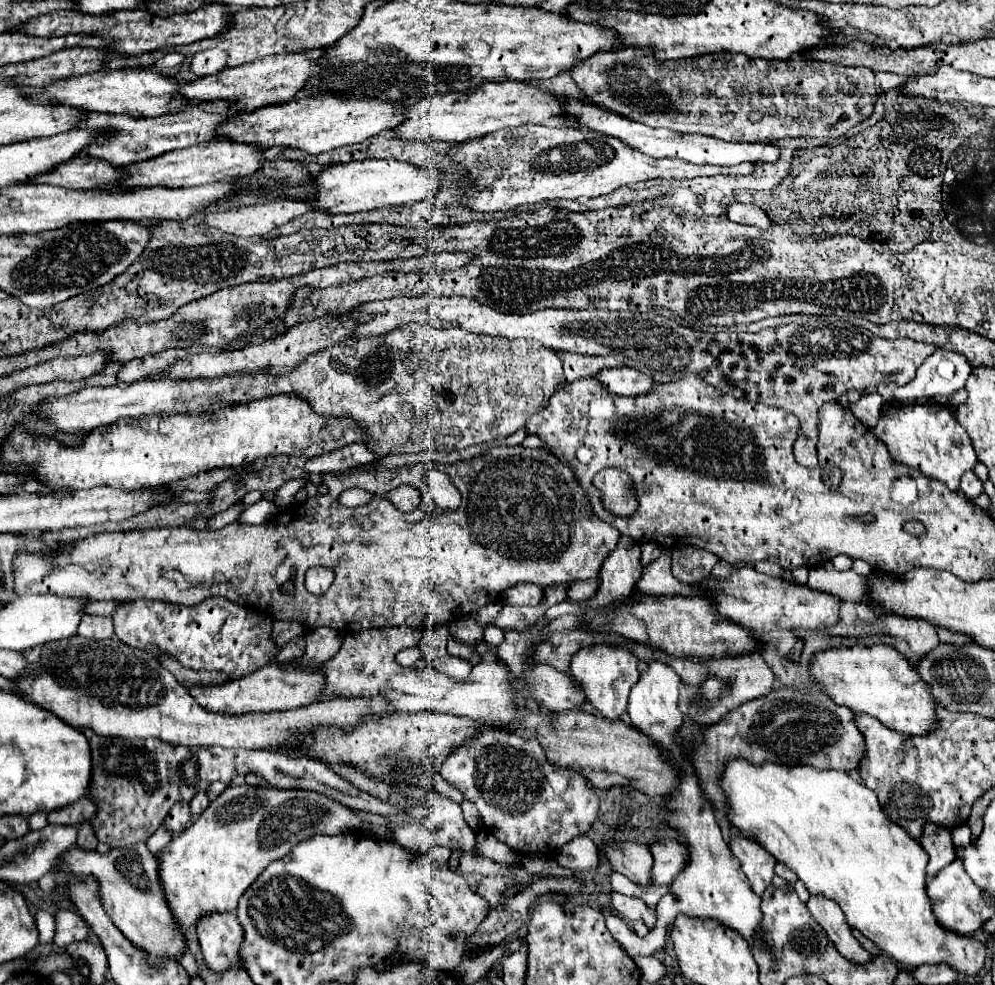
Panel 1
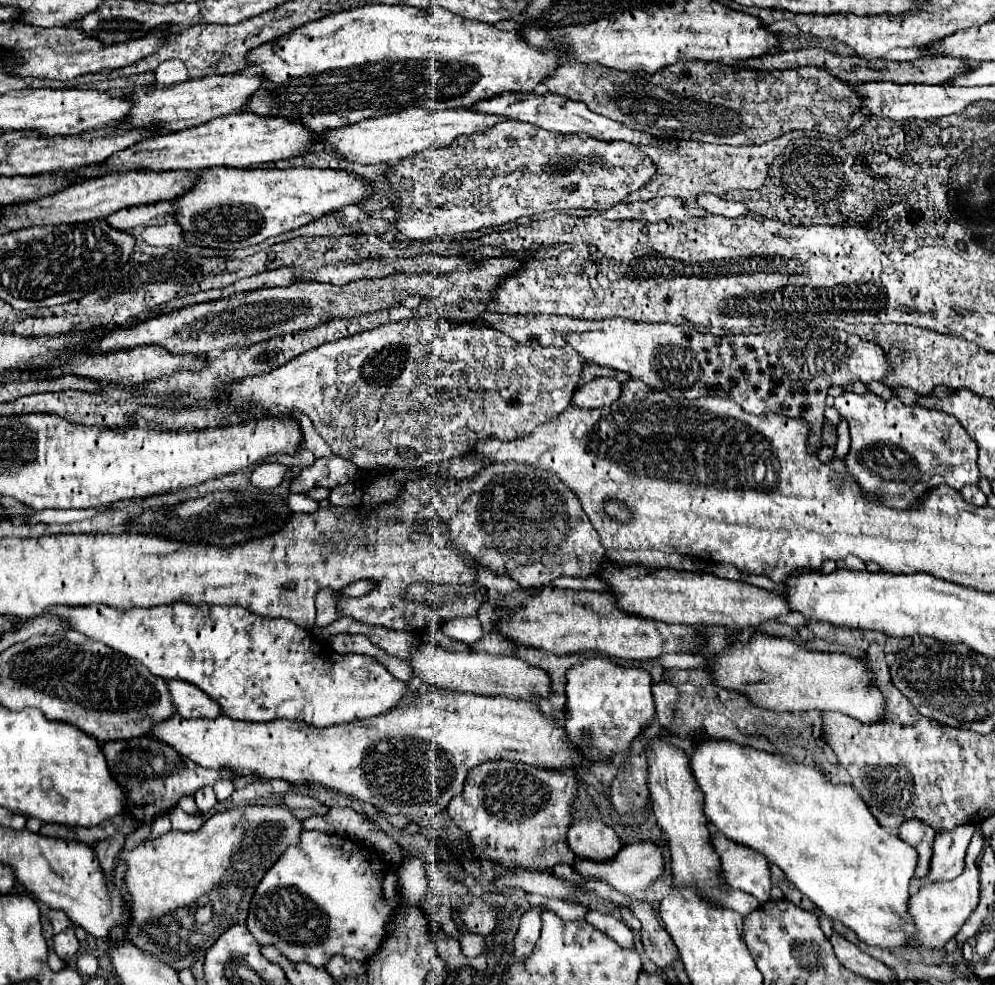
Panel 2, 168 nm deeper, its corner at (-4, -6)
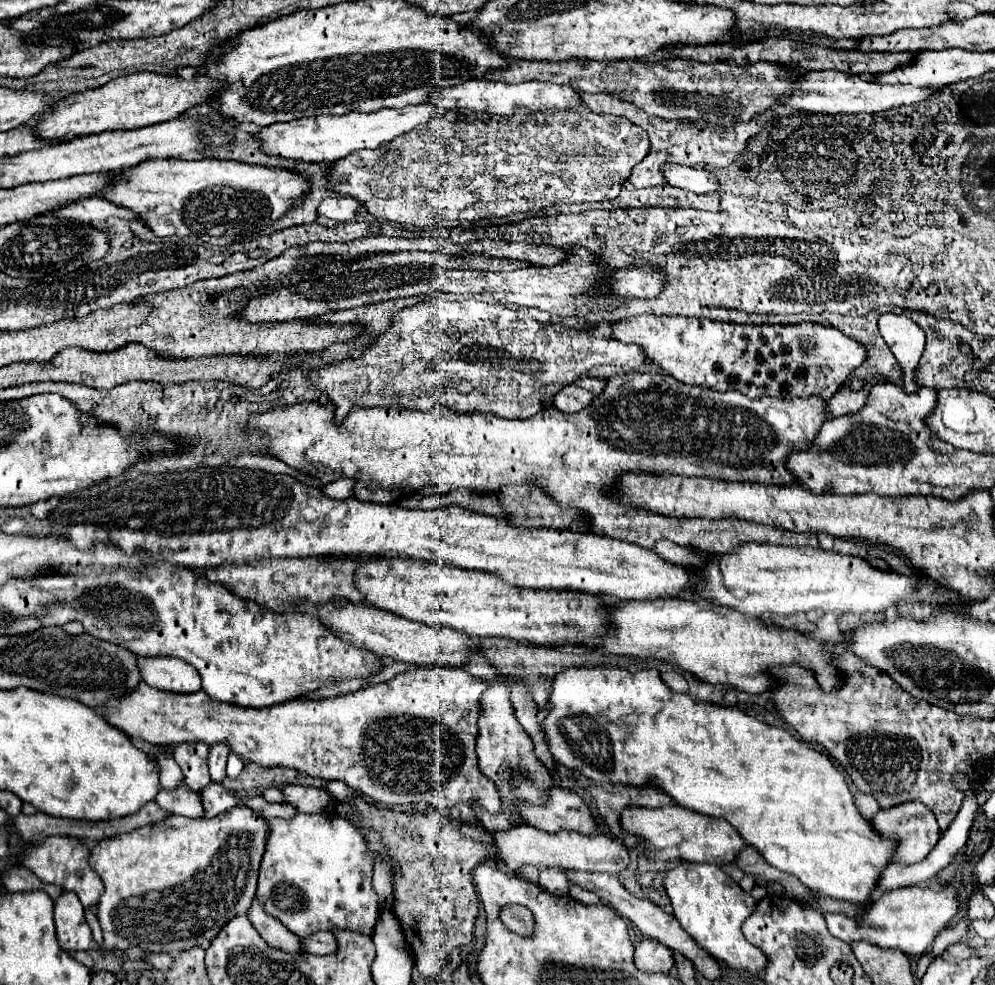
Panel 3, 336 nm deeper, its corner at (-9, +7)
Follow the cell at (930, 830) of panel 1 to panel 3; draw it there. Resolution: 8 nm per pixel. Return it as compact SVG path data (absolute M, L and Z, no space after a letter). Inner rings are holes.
M910 800L910 802L898 804L888 810L880 810L870 820L870 824L880 836L886 836L886 838L892 838L898 842L892 862L900 862L900 864L922 862L928 856L928 852L934 848L934 844L938 844L938 836L940 836L940 828L938 828L938 822L934 820L934 814L930 812L930 808L926 808L918 800Z

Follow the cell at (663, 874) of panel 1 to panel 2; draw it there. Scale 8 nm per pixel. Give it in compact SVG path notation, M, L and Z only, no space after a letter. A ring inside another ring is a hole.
M649 841L629 843L619 851L617 857L613 857L611 861L605 861L605 863L597 863L597 861L577 857L575 867L583 873L583 877L601 879L623 895L633 895L633 891L637 891L637 889L647 889L655 879L663 877L663 873L665 873L665 861L663 861L661 847L655 843L649 843Z

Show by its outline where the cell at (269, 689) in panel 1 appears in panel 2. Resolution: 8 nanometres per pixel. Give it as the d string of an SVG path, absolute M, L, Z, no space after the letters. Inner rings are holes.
M167 681L169 685L169 693L171 699L177 707L177 713L185 719L213 719L221 715L221 707L213 705L213 701L209 701L209 697L205 697L205 693L201 693L201 689L197 689L195 685L189 685L189 681Z

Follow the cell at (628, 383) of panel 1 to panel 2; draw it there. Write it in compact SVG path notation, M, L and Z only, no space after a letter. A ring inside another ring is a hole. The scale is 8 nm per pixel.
M595 377L573 393L571 403L577 407L609 407L621 395L621 383L615 377Z

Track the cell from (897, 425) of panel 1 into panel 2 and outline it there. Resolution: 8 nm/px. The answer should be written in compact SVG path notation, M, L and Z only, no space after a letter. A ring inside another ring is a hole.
M871 391L865 395L839 395L835 399L835 409L849 421L851 449L845 461L851 475L885 505L905 509L917 501L921 493L941 483L955 491L963 485L977 483L977 445L949 413L939 413L919 403L907 407L897 397L881 401Z

